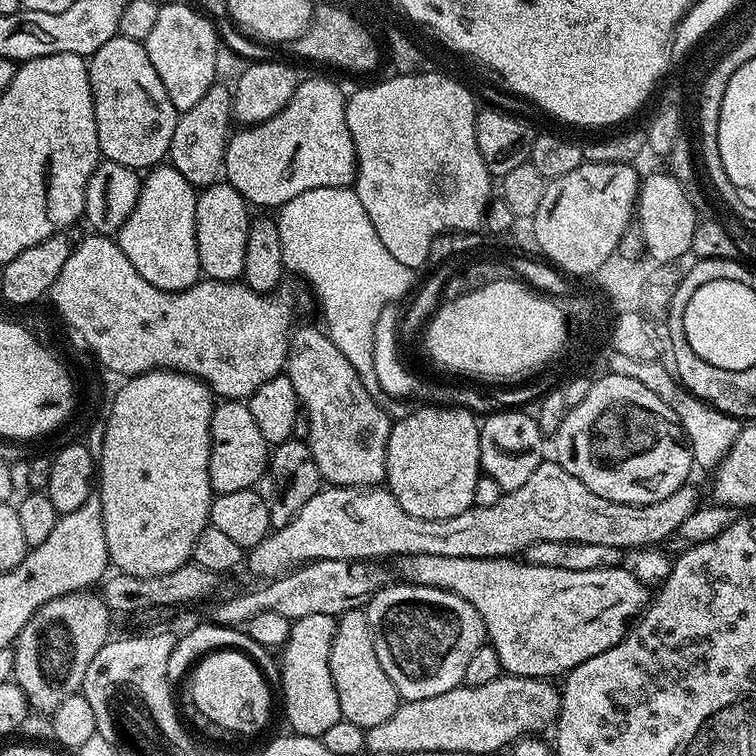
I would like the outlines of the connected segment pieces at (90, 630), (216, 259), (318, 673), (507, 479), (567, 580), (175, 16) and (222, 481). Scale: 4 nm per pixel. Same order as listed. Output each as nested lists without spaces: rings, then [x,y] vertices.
[[[96,590],[71,592],[46,602],[22,626],[12,648],[12,675],[24,691],[29,709],[50,714],[66,698],[77,695],[84,687],[86,666],[94,662],[94,654],[110,639],[108,627],[114,620],[103,595]]]
[[[219,180],[199,191],[195,204],[195,240],[201,273],[218,281],[237,281],[244,273],[246,242],[252,221],[249,205],[238,189]]]
[[[311,614],[293,621],[288,642],[282,649],[280,660],[280,684],[284,687],[284,716],[293,733],[298,736],[320,737],[329,726],[342,719],[338,706],[338,694],[334,690],[334,678],[330,678],[330,646],[336,633],[335,617],[326,614]]]
[[[496,410],[493,416],[483,417],[480,425],[480,467],[483,475],[496,480],[501,493],[523,486],[546,456],[546,438],[540,431],[540,421],[524,412],[527,411]]]
[[[442,554],[401,556],[399,557],[398,564],[400,564],[399,579],[401,581],[417,584],[418,586],[426,586],[427,588],[441,588],[447,592],[453,592],[454,594],[458,594],[458,598],[470,602],[470,606],[474,606],[474,610],[478,610],[478,614],[484,623],[487,643],[491,644],[492,649],[498,654],[501,669],[509,676],[563,677],[574,666],[586,662],[586,658],[594,658],[598,654],[610,650],[610,646],[618,646],[618,642],[628,633],[630,625],[650,603],[649,585],[641,581],[631,570],[624,566],[594,570],[566,570],[555,568],[554,566],[529,564],[521,562],[516,558],[505,558],[503,556],[499,556],[498,558],[448,558]]]
[[[191,3],[164,4],[157,20],[146,39],[142,41],[146,54],[150,54],[150,62],[154,62],[154,70],[158,70],[158,78],[162,78],[162,86],[166,86],[166,94],[170,94],[170,102],[174,102],[177,113],[190,110],[202,99],[202,94],[217,83],[216,76],[216,44],[218,45],[218,28],[205,13],[197,10]]]
[[[224,400],[212,410],[210,422],[212,449],[210,450],[210,482],[216,494],[234,494],[234,490],[255,489],[258,478],[270,468],[270,445],[262,438],[250,414],[247,403],[239,400]]]

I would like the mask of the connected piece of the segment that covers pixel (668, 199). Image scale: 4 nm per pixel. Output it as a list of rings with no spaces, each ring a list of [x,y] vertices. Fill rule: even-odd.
[[[661,170],[661,172],[652,172],[649,176],[645,175],[641,179],[640,194],[636,197],[634,220],[637,225],[640,223],[640,236],[644,239],[645,250],[649,252],[647,255],[656,264],[665,264],[692,250],[691,240],[694,238],[698,215],[696,216],[696,208],[692,205],[691,198],[684,193],[684,188],[685,185],[681,181],[664,170]]]

